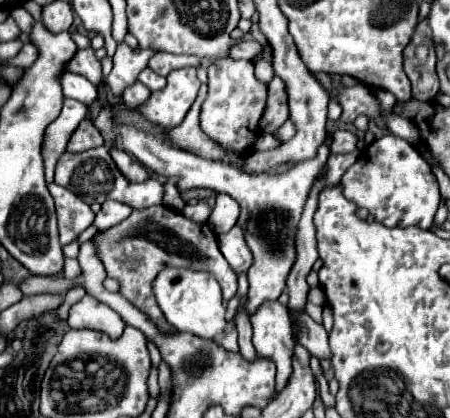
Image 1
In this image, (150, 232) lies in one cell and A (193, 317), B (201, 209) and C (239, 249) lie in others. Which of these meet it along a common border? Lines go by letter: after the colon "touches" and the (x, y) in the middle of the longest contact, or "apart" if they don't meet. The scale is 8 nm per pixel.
A: touches (182, 268)
B: touches (192, 220)
C: touches (224, 256)

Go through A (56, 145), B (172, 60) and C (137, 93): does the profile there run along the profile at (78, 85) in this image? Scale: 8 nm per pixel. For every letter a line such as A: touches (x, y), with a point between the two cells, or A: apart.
A: touches (77, 100)
B: apart
C: apart

